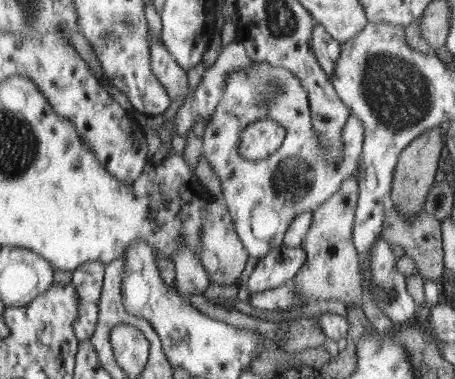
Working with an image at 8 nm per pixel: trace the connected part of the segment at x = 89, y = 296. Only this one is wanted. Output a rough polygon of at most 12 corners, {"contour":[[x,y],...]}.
{"contour":[[89,262],[73,271],[81,294],[75,331],[90,339],[98,322],[105,264]]}

